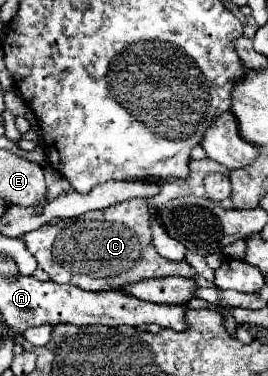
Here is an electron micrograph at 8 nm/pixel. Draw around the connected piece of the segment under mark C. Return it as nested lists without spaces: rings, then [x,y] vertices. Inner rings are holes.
[[[132,198],[114,206],[108,206],[104,210],[92,210],[78,218],[64,218],[58,224],[44,224],[42,228],[24,234],[24,242],[28,250],[38,260],[38,266],[50,274],[52,282],[58,284],[74,284],[82,290],[118,290],[130,284],[136,284],[140,280],[150,278],[166,278],[166,276],[194,276],[196,270],[186,262],[174,262],[164,256],[160,256],[154,246],[150,244],[150,208],[146,206],[144,198]]]

